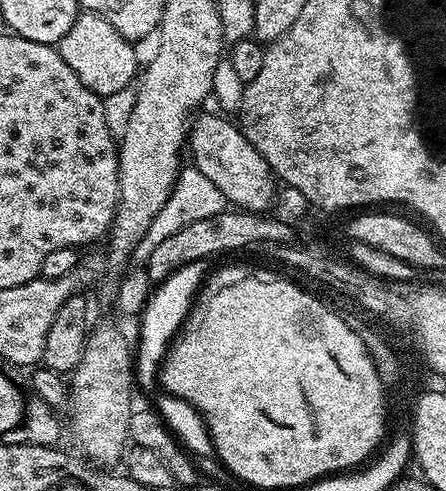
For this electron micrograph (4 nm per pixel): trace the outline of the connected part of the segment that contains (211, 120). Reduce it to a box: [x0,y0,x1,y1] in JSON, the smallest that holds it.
[189,115,276,213]

